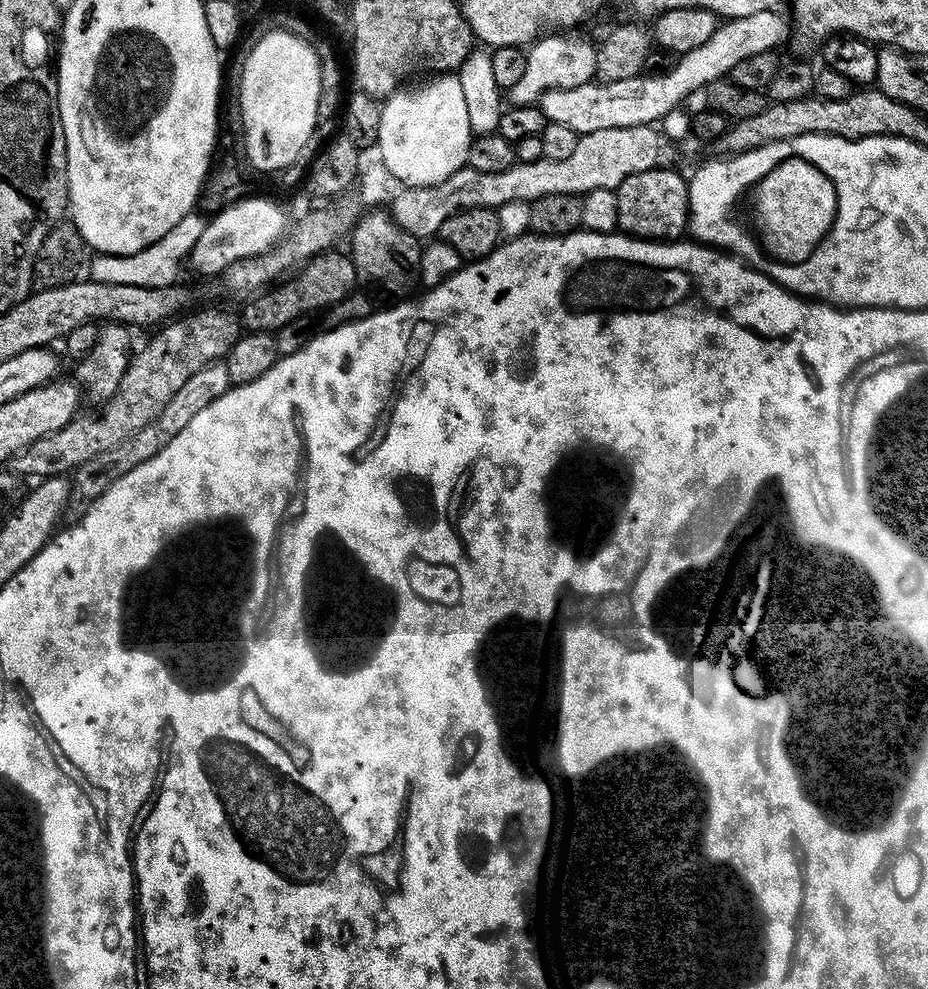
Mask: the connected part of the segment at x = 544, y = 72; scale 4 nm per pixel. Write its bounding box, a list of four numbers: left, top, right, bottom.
[510,36,599,108]

